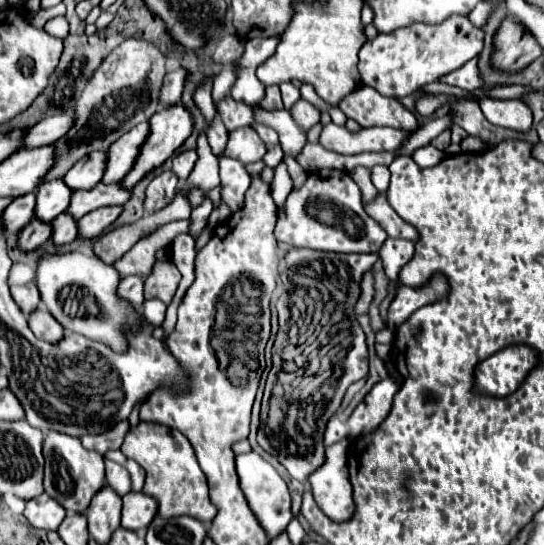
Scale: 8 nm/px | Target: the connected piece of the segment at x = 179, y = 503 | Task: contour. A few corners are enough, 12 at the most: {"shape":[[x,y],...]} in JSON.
{"shape":[[139,422],[121,452],[145,470],[159,516],[217,514],[189,440]]}

